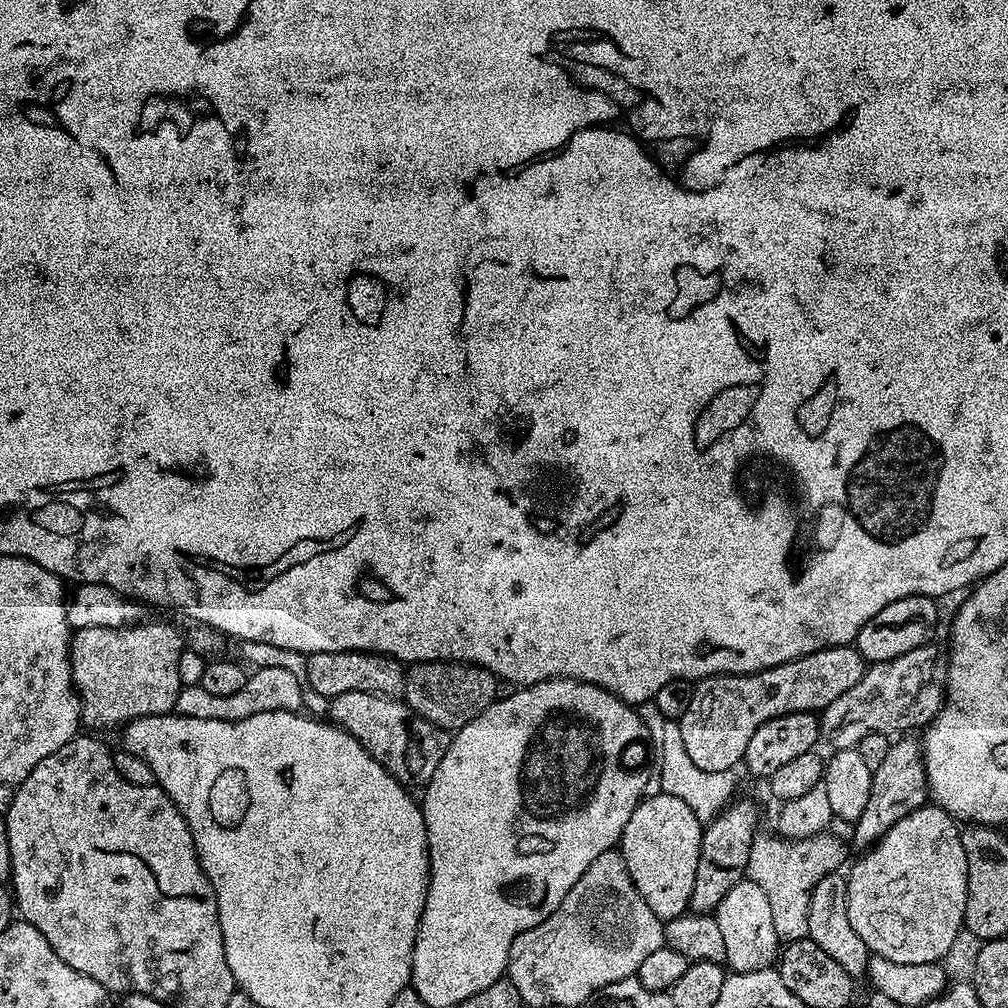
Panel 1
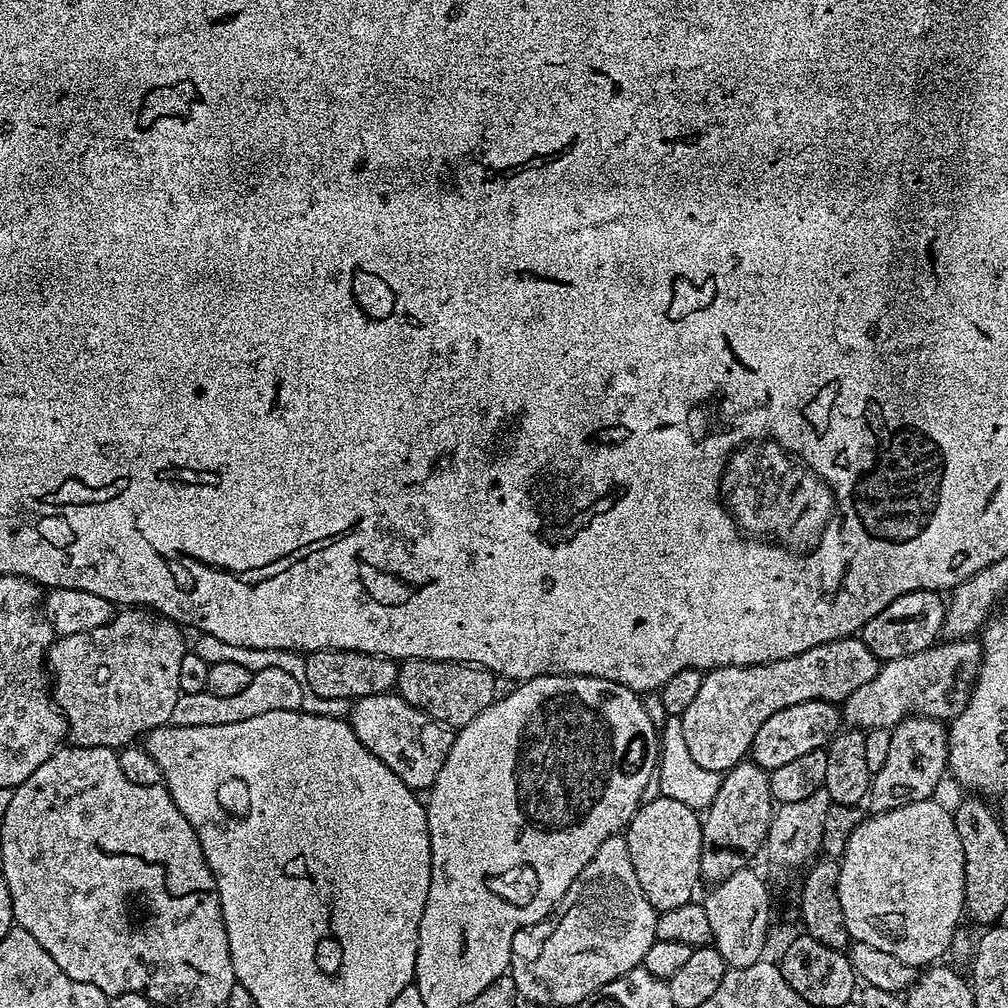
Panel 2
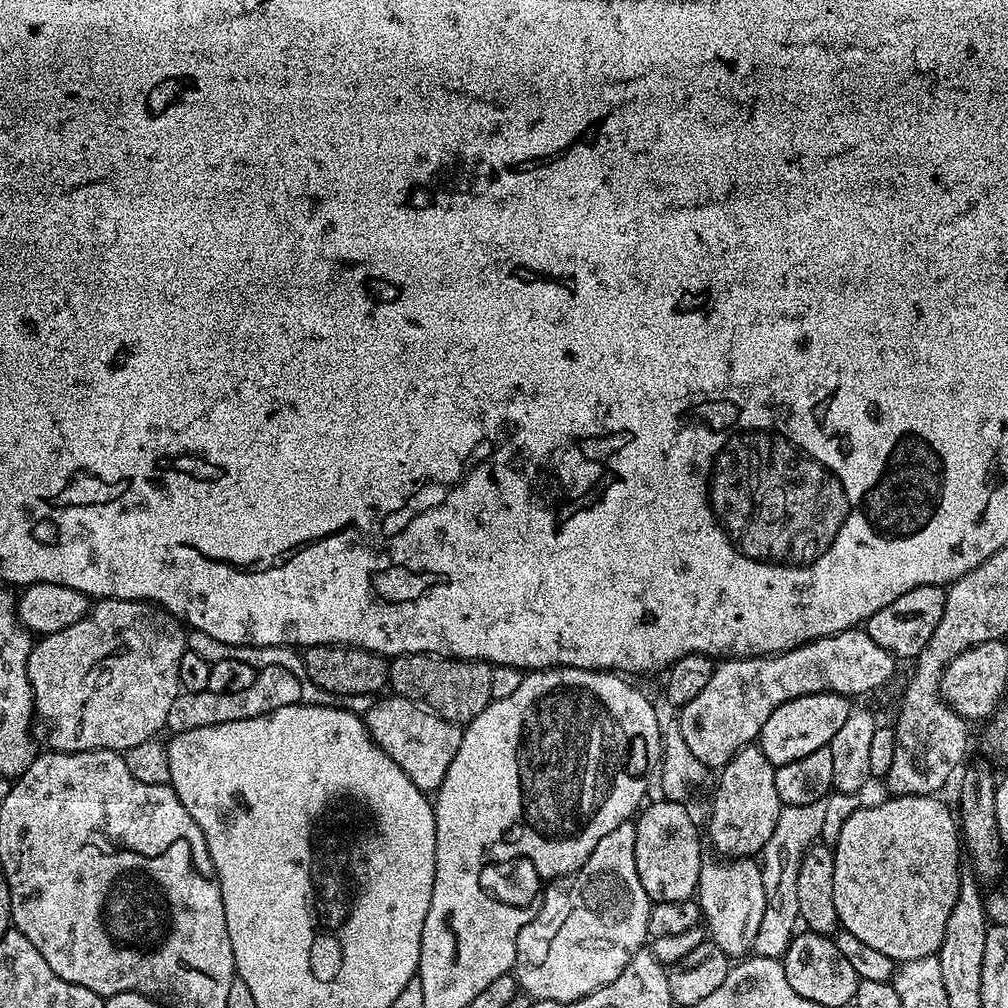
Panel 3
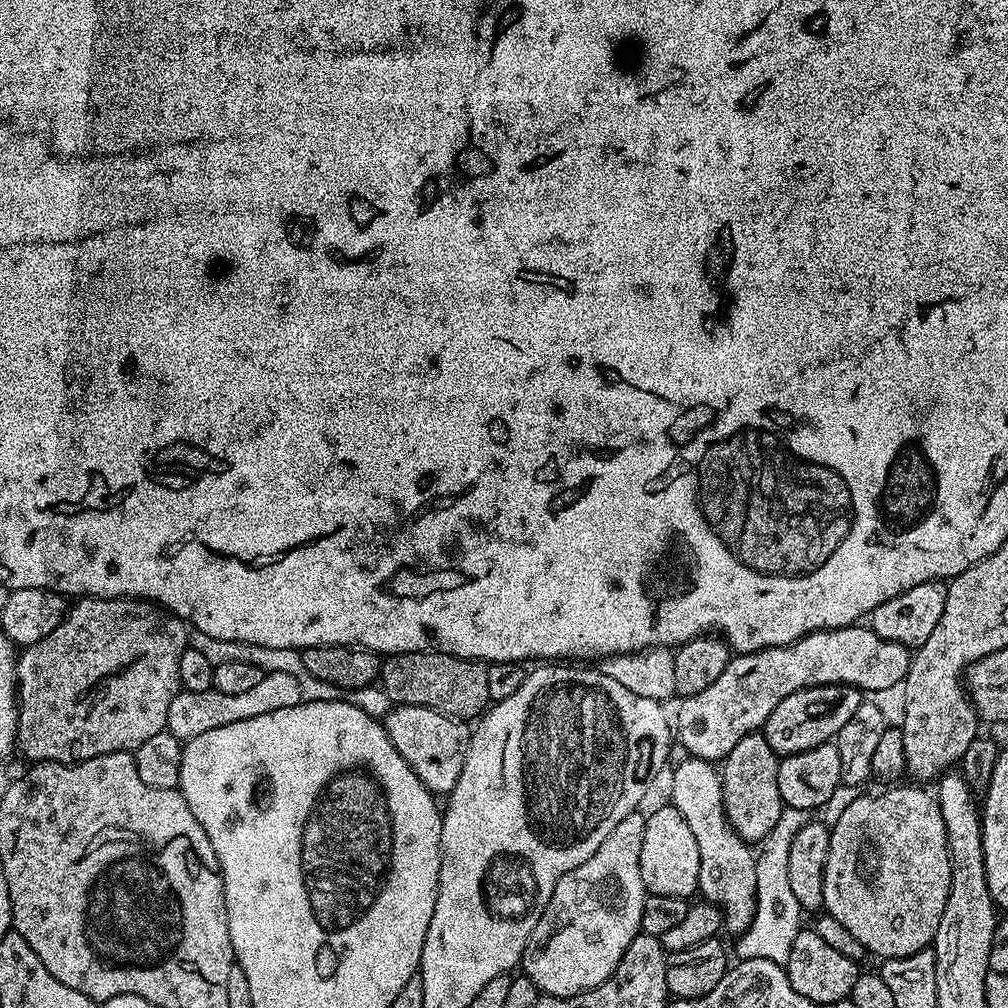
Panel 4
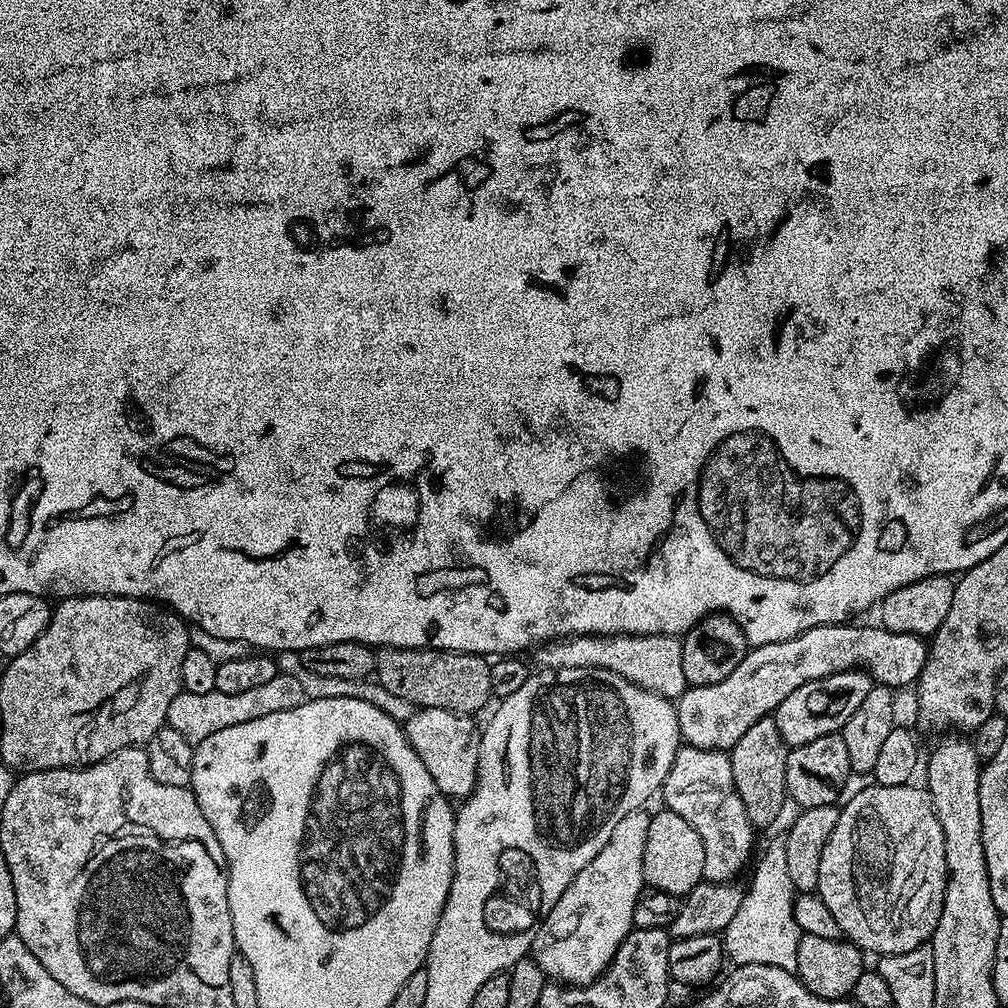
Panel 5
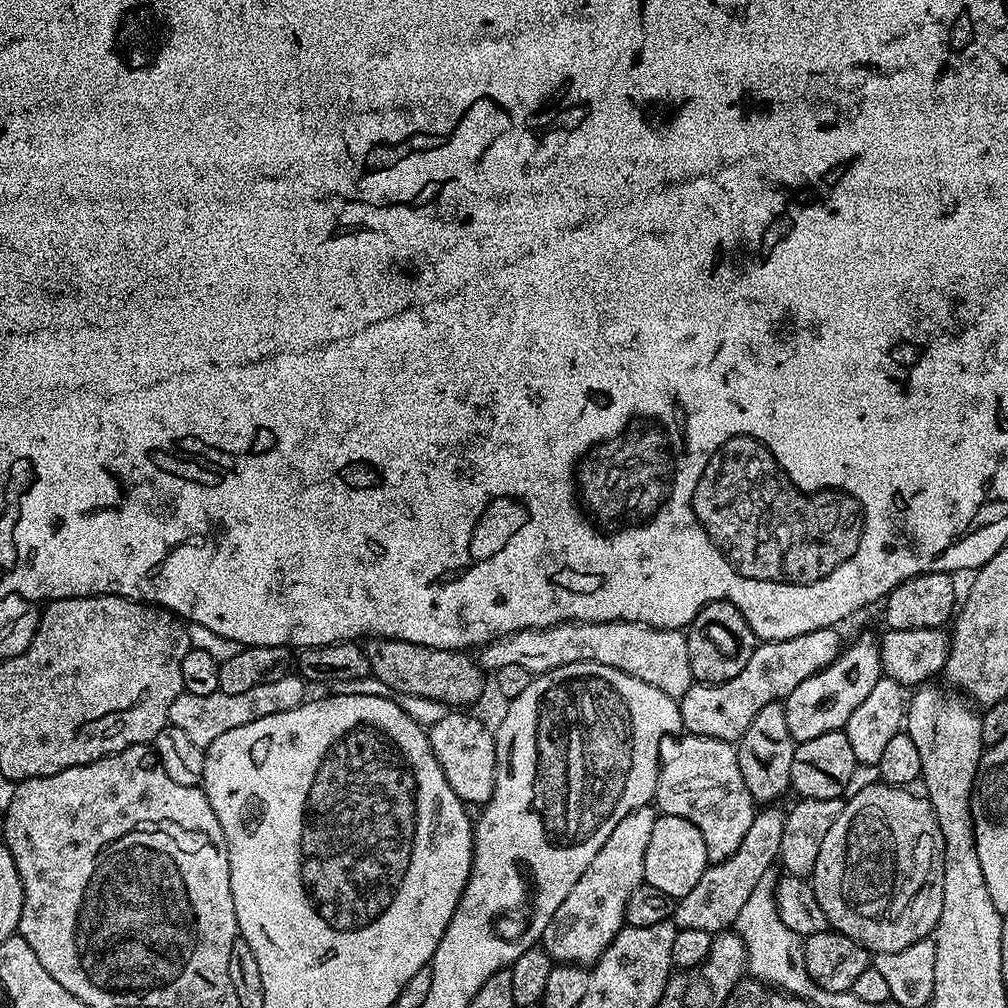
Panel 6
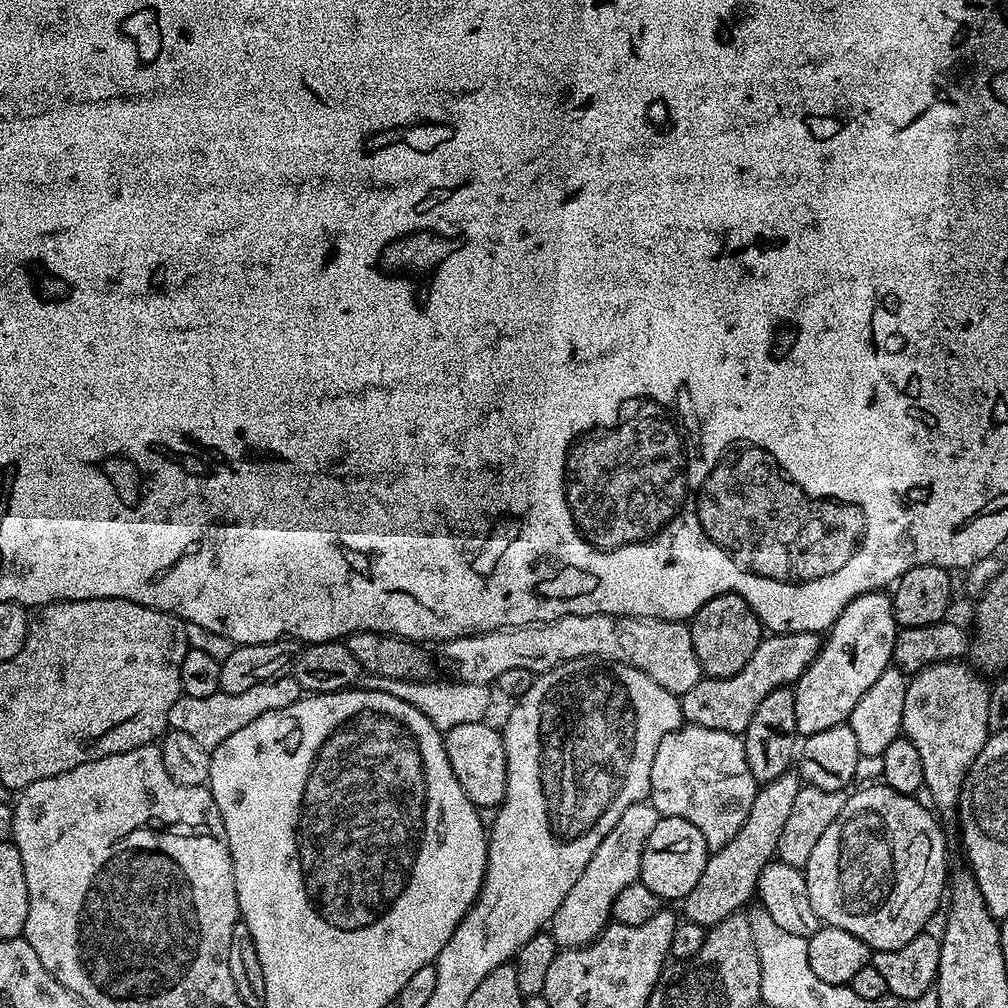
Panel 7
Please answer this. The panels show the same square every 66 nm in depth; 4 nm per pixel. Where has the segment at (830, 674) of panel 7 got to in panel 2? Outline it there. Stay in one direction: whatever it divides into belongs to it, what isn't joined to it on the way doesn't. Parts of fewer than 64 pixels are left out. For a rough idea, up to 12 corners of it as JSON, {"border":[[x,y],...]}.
{"border":[[831,699],[766,718],[750,759],[781,768],[819,752],[842,728]]}

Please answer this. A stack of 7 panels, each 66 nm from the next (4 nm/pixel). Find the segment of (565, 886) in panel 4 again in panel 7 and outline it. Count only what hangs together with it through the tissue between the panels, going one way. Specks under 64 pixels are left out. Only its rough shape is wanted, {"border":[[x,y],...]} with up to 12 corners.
{"border":[[629,806],[552,915],[561,949],[612,920],[614,898],[640,879],[661,809]]}

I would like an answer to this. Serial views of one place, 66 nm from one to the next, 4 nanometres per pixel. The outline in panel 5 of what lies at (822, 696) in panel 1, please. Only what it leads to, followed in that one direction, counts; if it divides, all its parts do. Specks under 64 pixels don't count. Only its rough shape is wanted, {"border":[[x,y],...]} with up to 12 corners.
{"border":[[820,624],[757,644],[675,701],[685,745],[730,750],[798,686],[915,685],[929,641]]}

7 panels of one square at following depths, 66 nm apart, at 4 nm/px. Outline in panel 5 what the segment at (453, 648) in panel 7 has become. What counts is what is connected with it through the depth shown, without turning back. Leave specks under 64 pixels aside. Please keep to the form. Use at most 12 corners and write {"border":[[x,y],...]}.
{"border":[[561,636],[539,667],[601,668],[677,701],[674,636]]}

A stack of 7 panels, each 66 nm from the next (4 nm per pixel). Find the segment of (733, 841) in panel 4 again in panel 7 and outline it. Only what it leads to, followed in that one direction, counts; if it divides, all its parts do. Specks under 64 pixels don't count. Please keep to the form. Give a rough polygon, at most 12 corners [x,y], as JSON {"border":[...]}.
{"border":[[697,724],[658,742],[650,803],[709,853],[742,830],[758,787],[743,739]]}

